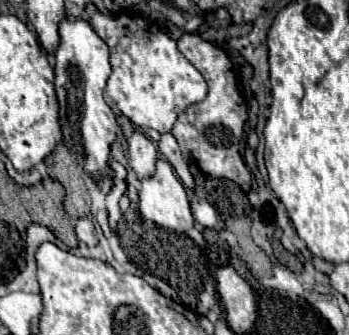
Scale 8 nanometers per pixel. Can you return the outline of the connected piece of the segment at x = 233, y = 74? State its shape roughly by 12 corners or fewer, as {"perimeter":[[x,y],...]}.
{"perimeter":[[177,40],[209,94],[171,130],[203,172],[251,188],[237,144],[247,106],[227,54]]}

